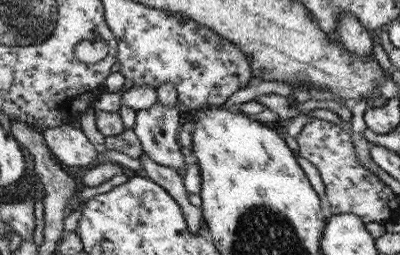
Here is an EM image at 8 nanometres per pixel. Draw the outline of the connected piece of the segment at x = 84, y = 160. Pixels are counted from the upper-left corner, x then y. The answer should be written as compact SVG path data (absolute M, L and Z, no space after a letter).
M78 119L43 132L46 146L56 160L68 167L88 165L97 160L96 147L82 133Z

